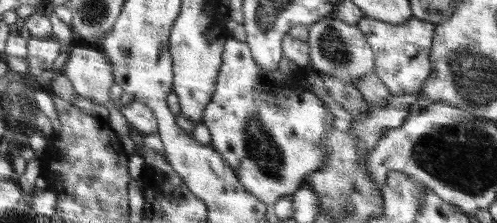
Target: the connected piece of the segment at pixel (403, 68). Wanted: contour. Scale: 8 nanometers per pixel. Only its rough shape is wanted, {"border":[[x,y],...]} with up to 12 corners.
{"border":[[413,17],[356,25],[393,95],[417,93],[432,73],[435,25]]}

